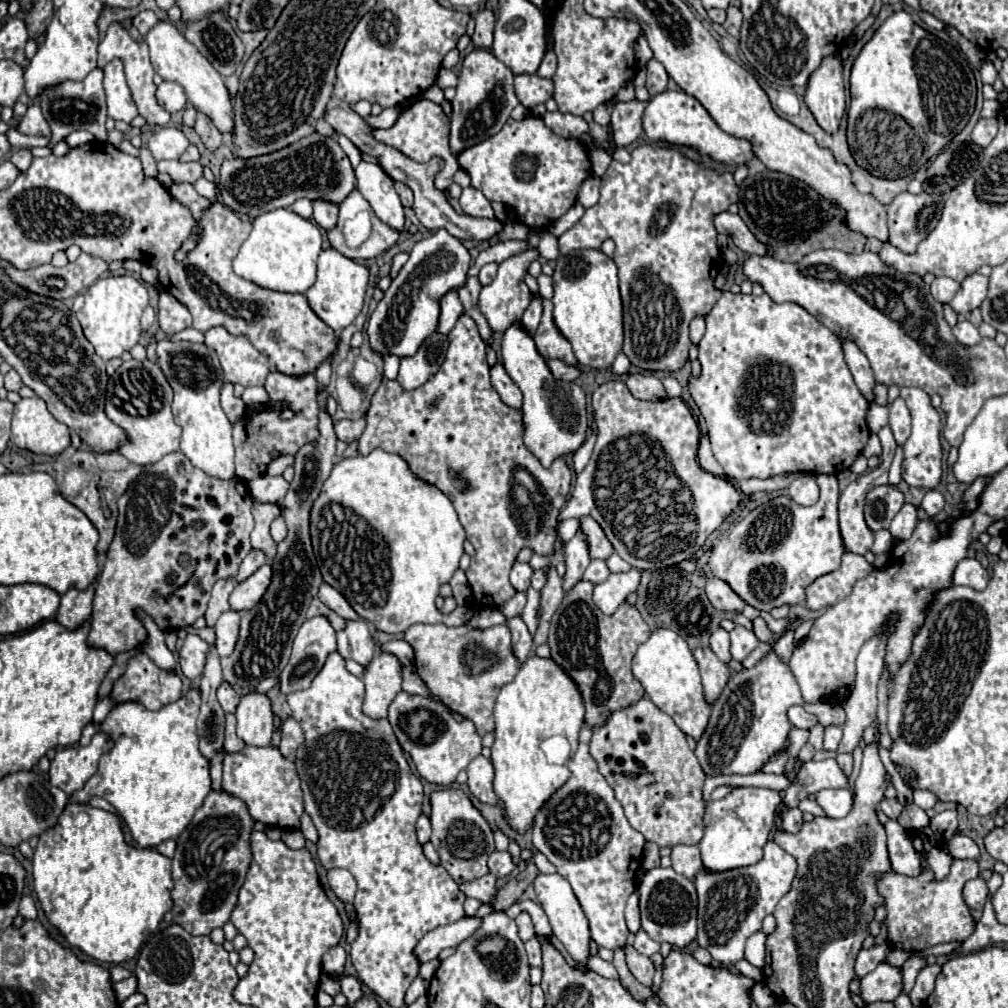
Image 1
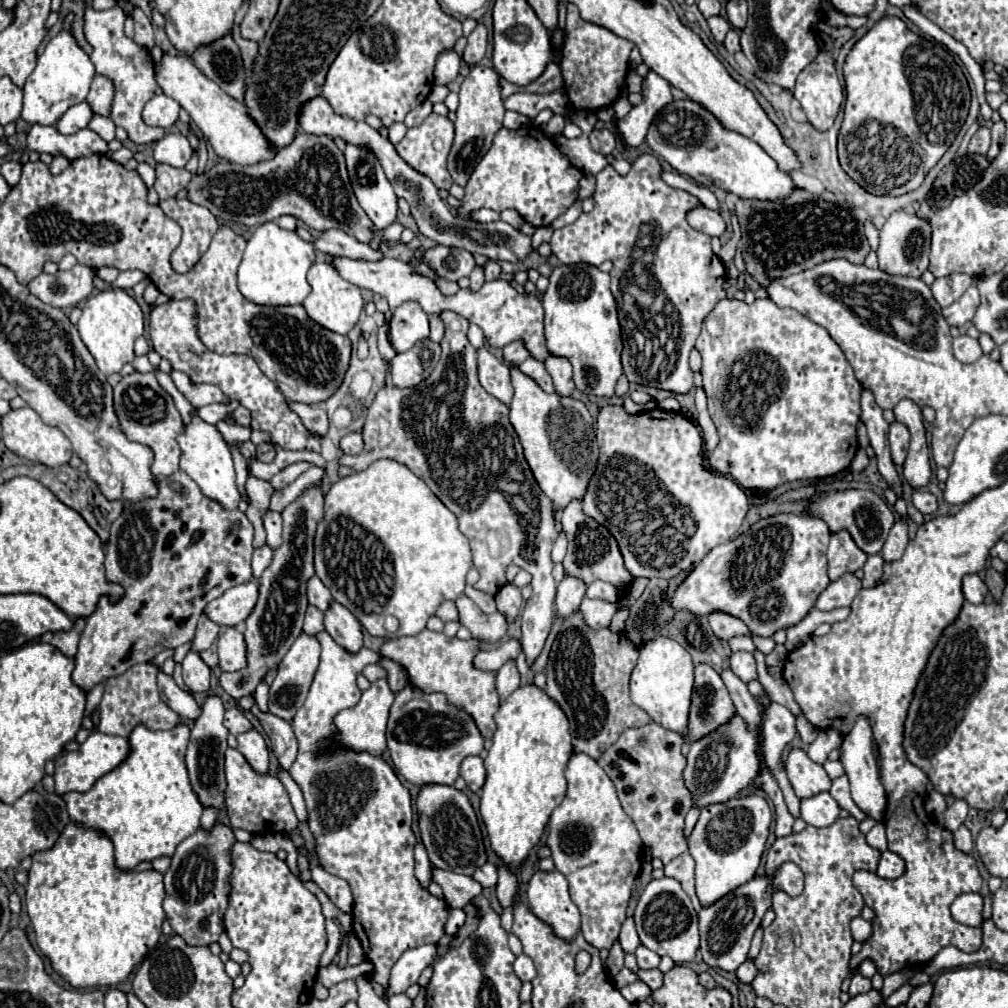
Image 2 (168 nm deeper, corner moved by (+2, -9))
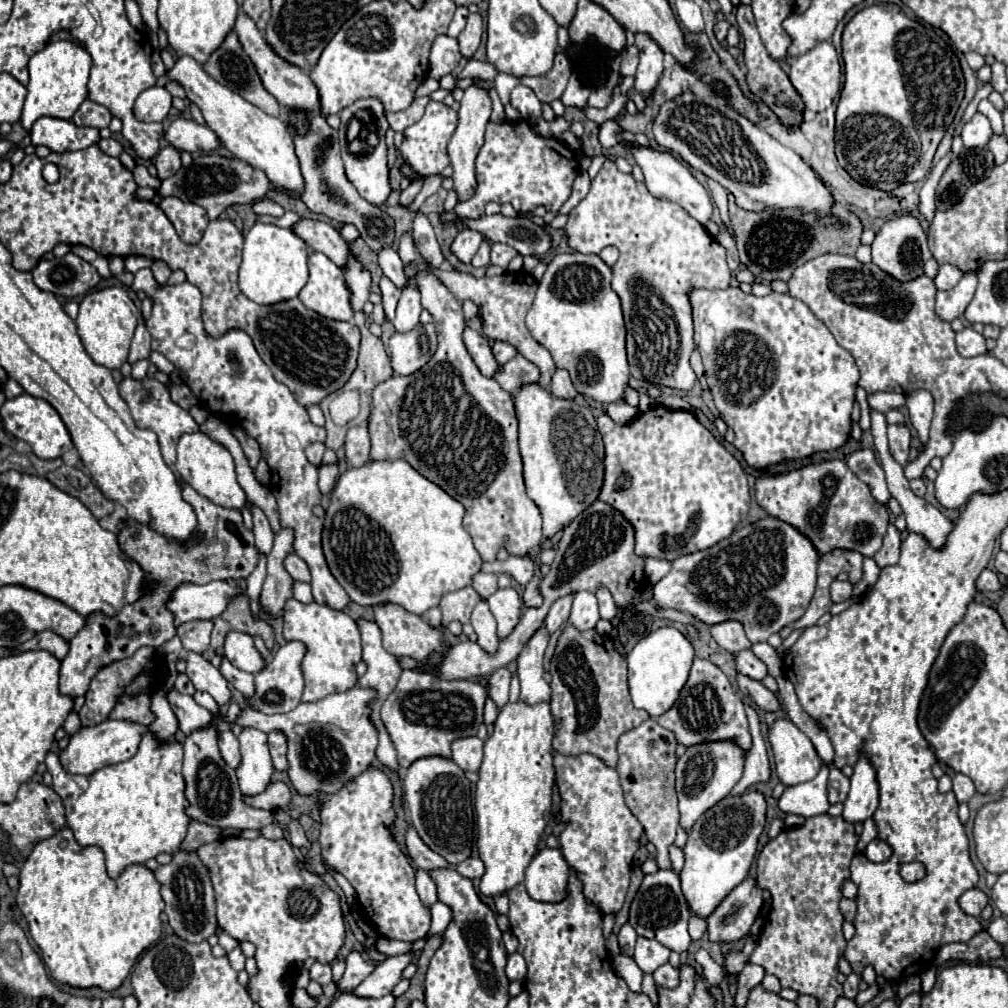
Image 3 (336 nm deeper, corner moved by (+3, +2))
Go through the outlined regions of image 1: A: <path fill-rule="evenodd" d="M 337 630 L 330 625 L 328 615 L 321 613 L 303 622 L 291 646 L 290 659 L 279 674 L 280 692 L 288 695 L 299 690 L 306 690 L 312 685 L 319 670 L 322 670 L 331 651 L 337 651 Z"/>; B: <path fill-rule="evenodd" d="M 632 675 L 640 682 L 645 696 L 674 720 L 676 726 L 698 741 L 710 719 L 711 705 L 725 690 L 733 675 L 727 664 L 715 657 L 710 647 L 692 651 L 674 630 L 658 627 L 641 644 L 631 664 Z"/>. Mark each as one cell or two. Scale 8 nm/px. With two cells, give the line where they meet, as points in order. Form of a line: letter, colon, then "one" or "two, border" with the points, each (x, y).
A: one
B: two, border (693, 651), (693, 658), (701, 681), (702, 697), (710, 705)

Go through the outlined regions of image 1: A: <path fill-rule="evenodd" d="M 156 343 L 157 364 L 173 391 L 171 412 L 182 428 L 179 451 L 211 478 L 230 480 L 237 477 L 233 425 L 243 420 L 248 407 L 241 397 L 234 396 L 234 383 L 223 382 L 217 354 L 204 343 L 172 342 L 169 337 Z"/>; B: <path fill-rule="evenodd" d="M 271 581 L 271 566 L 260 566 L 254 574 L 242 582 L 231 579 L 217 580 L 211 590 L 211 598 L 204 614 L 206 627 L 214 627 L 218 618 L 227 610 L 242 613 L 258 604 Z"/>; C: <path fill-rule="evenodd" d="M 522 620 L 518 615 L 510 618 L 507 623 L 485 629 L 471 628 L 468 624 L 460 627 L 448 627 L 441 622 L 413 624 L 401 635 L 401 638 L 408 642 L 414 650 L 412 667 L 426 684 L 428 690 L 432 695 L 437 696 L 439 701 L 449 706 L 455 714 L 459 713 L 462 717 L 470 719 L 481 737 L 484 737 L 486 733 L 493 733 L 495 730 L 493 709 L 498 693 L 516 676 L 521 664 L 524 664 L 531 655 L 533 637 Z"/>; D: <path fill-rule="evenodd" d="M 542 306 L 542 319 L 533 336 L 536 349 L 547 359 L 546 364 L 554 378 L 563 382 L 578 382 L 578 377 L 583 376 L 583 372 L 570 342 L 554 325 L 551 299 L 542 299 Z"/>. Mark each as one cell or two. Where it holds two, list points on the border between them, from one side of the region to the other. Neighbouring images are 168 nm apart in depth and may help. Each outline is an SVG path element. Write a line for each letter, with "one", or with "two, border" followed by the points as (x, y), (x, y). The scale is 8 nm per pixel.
A: two, border (224, 382), (220, 390), (219, 402), (223, 413), (232, 425)
B: two, border (236, 582), (227, 599), (230, 608)
C: two, border (507, 623), (510, 632), (510, 649), (520, 665)
D: two, border (547, 359), (557, 358), (568, 365), (578, 367)

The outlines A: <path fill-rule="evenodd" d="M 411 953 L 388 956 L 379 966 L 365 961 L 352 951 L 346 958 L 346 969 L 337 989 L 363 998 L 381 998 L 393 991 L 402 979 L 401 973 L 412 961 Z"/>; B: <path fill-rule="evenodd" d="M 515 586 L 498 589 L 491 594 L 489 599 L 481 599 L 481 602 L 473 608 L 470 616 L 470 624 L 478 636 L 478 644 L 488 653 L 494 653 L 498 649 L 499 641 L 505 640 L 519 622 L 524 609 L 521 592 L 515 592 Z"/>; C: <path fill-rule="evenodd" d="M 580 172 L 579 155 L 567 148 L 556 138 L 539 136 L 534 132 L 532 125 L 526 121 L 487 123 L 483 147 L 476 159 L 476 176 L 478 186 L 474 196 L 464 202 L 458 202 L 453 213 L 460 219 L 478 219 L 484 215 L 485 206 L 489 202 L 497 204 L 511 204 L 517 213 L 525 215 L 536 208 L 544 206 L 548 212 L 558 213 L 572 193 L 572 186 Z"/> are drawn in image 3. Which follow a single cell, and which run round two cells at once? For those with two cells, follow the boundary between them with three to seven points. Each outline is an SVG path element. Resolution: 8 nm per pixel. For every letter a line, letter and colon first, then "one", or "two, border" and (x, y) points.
A: two, border (376, 966), (361, 983), (349, 992)
B: two, border (486, 599), (489, 611), (496, 622), (495, 633), (499, 640)
C: one

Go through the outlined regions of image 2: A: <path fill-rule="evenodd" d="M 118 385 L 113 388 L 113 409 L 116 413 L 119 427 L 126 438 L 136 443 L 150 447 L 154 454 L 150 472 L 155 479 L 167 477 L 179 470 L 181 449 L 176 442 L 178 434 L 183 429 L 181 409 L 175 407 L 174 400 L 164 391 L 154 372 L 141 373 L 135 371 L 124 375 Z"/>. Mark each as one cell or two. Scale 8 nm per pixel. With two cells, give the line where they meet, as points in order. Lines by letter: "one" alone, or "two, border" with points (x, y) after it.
A: one

